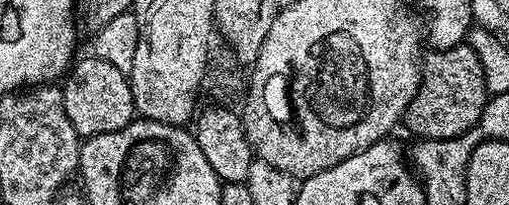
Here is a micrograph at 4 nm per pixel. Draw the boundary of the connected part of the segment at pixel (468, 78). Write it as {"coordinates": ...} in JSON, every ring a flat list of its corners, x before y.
{"coordinates":[[462,45,448,47,442,51,429,49,424,52,421,60,421,84,411,101,411,105,405,111,403,127,414,131,421,139,454,139,467,133,476,125,490,98,489,90,485,84,483,65,473,47]]}

